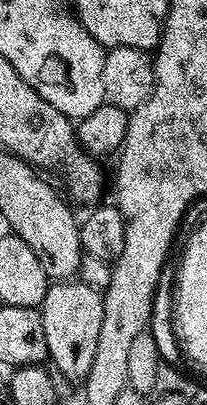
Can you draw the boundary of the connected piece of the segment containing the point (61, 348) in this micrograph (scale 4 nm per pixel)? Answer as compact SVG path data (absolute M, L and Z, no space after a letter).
M79 279L49 284L39 308L49 360L68 379L81 382L87 378L97 352L99 330L105 317L103 294Z

